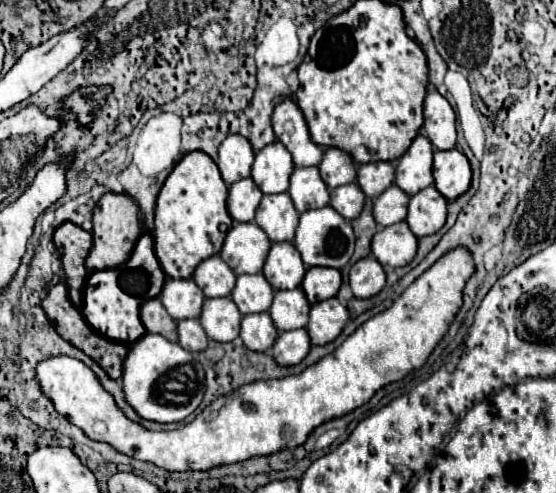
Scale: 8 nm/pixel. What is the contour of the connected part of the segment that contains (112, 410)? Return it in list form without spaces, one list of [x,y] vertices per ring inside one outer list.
[[[458,246],[450,250],[450,254],[444,254],[438,258],[430,270],[426,270],[420,278],[416,278],[404,292],[394,300],[394,304],[372,316],[368,322],[364,322],[354,334],[350,334],[332,354],[324,356],[318,360],[314,366],[308,366],[304,372],[296,376],[284,376],[276,380],[266,380],[266,382],[252,382],[246,386],[240,386],[238,390],[216,398],[208,408],[204,408],[194,422],[186,424],[184,428],[178,430],[168,430],[168,432],[152,432],[138,422],[132,422],[126,418],[126,414],[116,406],[114,396],[104,390],[96,374],[80,360],[70,358],[70,356],[56,356],[48,358],[38,364],[38,380],[42,386],[42,392],[54,402],[54,408],[68,416],[68,420],[76,426],[80,426],[92,440],[108,442],[116,450],[120,450],[126,456],[132,456],[136,460],[152,462],[164,470],[178,472],[178,470],[210,470],[214,466],[222,464],[234,464],[234,462],[244,462],[252,456],[266,456],[272,452],[280,452],[284,448],[296,448],[306,442],[308,434],[338,416],[344,416],[352,412],[354,408],[366,404],[380,388],[386,384],[392,384],[396,380],[402,380],[406,374],[412,370],[418,370],[432,350],[440,344],[442,336],[448,332],[450,322],[454,322],[456,314],[462,308],[462,290],[466,282],[470,280],[470,274],[474,274],[474,258],[466,246]]]

